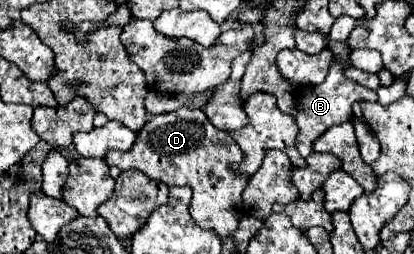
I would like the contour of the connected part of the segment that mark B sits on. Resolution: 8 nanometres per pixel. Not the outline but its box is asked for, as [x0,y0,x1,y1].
[294,41,376,157]

